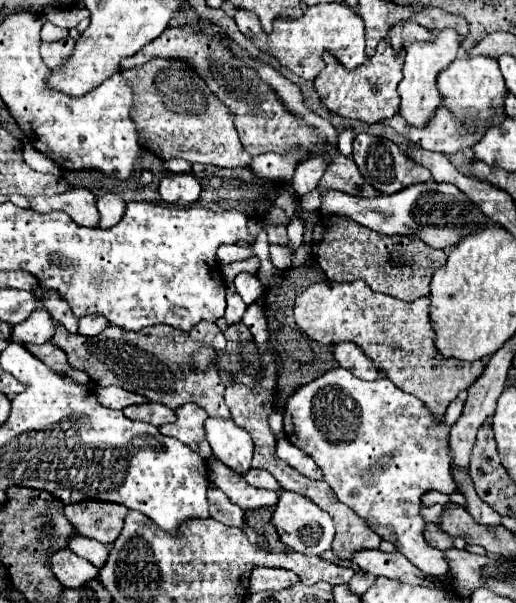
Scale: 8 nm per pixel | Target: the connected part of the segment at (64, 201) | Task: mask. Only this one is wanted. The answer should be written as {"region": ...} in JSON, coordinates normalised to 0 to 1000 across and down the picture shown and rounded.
{"region":[[[140,310],[124,320],[50,327],[50,330],[58,337],[58,347],[74,353],[116,347],[116,350],[128,350],[140,360],[140,367],[159,376],[186,376],[194,370],[194,357],[186,347],[186,327],[167,310]]]}

